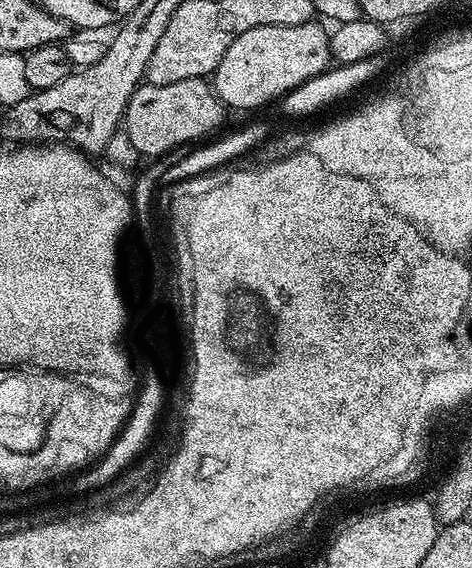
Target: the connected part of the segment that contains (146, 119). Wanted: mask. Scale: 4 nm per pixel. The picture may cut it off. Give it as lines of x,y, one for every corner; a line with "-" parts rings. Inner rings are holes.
206,79
175,81
172,85
155,87
143,82
132,93
126,106
124,130
139,156
166,155
177,147
185,148
213,136
213,131
221,125
226,114
227,108
219,101
213,86

